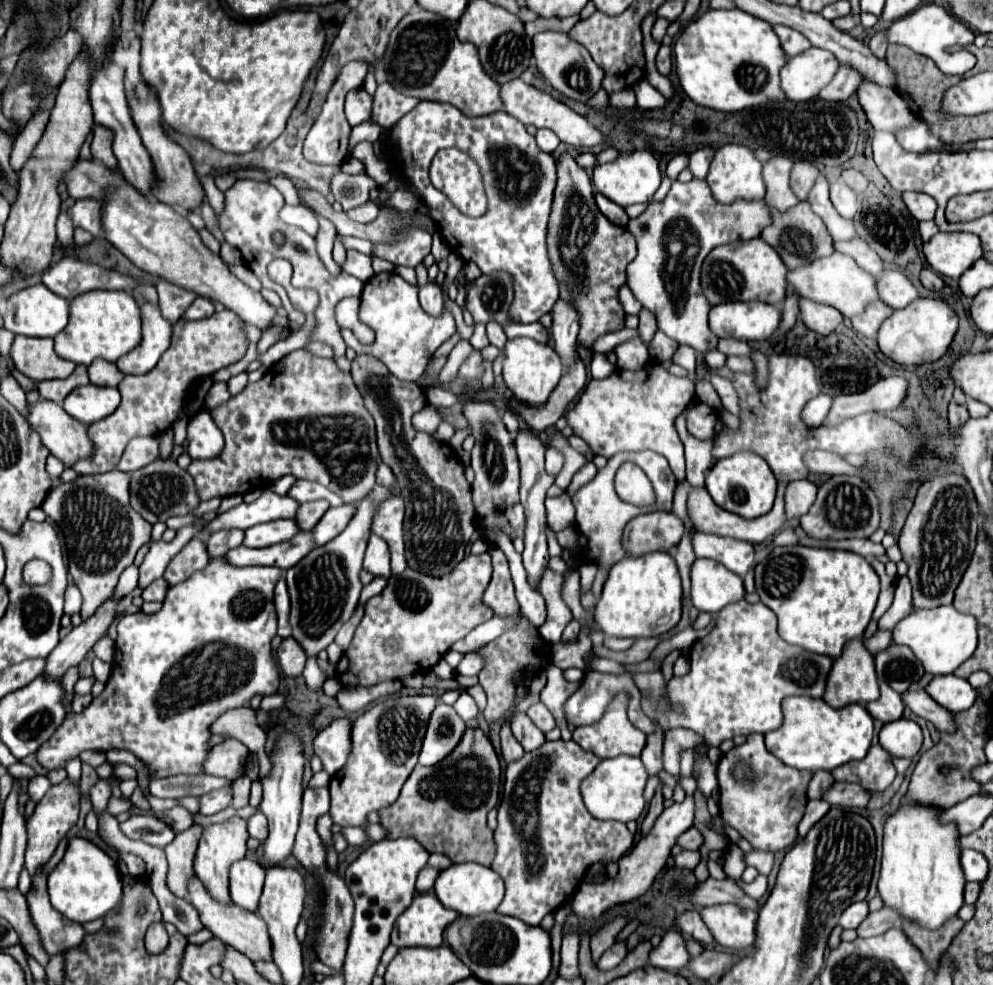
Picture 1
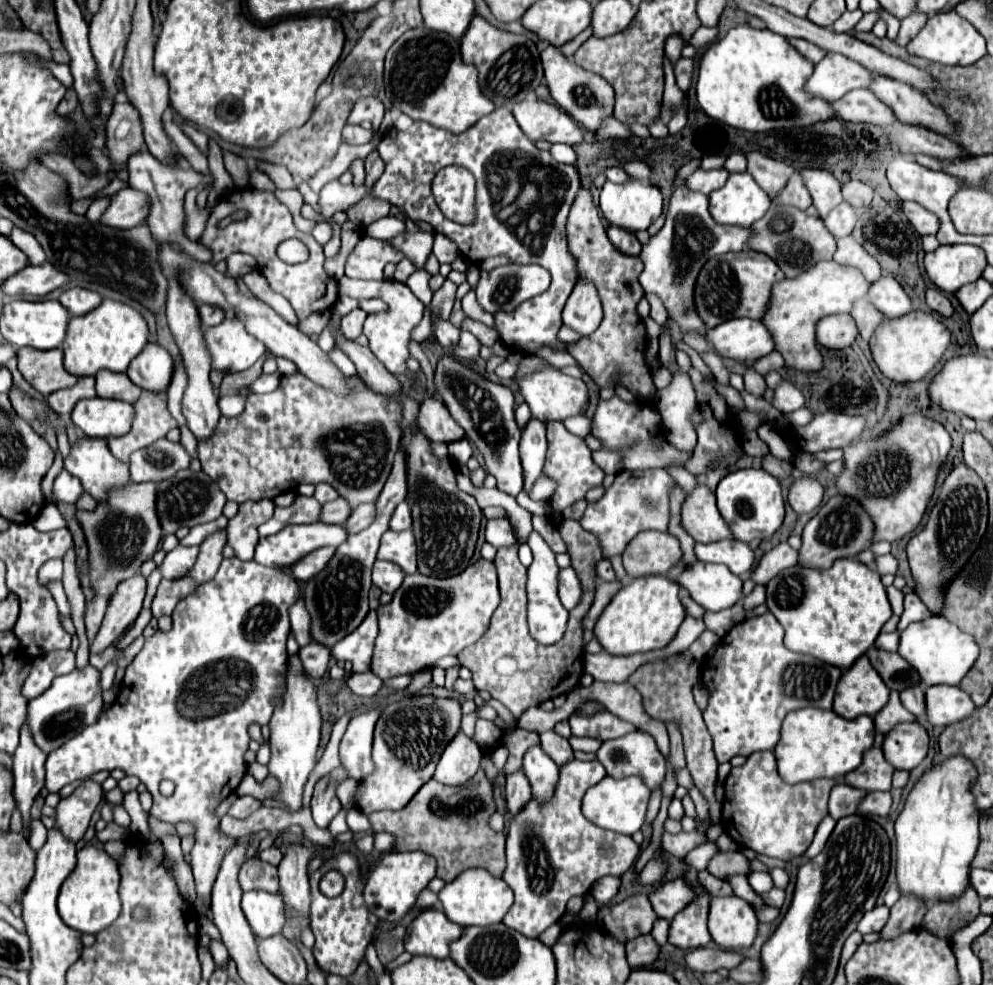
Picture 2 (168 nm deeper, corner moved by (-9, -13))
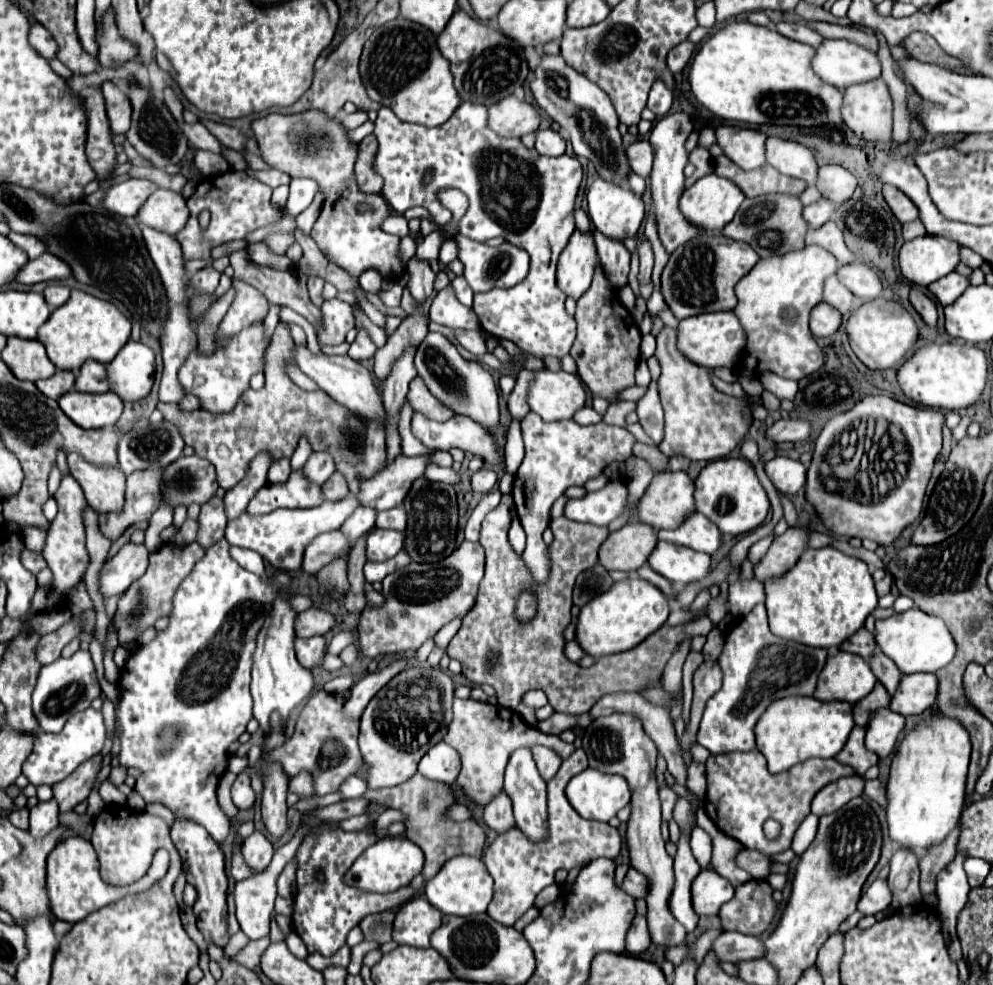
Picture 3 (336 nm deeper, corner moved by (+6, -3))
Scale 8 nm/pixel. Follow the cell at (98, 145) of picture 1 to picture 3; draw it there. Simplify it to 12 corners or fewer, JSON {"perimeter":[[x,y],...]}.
{"perimeter":[[112,81],[102,85],[112,133],[126,133],[128,95]]}

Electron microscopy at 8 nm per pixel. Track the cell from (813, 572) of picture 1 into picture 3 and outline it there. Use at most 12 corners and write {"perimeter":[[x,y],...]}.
{"perimeter":[[808,549],[764,589],[772,633],[830,651],[878,605],[868,565]]}

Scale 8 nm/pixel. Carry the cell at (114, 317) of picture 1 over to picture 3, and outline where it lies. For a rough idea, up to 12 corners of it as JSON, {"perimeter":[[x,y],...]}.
{"perimeter":[[72,289],[40,327],[58,369],[110,363],[130,339],[112,302]]}

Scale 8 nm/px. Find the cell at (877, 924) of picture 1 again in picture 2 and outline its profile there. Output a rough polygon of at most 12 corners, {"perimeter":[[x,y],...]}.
{"perimeter":[[899,899],[879,939],[891,941],[903,931],[915,931],[927,905]]}

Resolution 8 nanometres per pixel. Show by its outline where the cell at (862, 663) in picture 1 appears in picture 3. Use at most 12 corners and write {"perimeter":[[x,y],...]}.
{"perimeter":[[852,653],[830,655],[814,691],[820,701],[856,703],[876,683]]}

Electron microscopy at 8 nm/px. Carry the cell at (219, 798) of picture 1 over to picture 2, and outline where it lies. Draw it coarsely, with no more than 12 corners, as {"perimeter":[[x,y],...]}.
{"perimeter":[[237,797],[227,815],[247,819],[259,807],[255,797]]}

